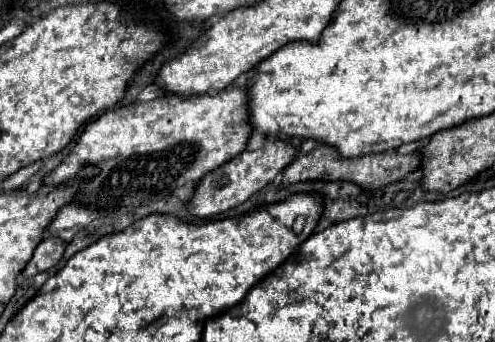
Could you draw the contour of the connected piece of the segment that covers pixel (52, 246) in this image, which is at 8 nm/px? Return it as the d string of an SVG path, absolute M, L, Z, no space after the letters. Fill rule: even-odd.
M49 236L48 239L44 239L36 249L34 249L34 255L32 259L28 261L26 269L22 271L22 277L34 277L36 273L40 271L48 271L52 269L60 257L62 257L64 249L62 249L62 239L60 237Z

